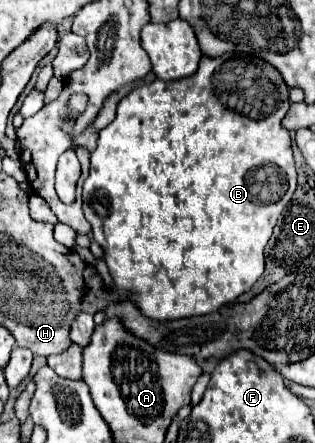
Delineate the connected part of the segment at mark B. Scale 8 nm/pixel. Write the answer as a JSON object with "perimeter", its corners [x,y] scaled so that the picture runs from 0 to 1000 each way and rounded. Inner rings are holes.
{"perimeter":[[[695,126],[695,131],[644,131],[619,172],[517,185],[492,181],[479,190],[441,190],[441,199],[416,203],[371,239],[365,271],[314,298],[308,334],[289,343],[289,393],[263,415],[263,483],[289,506],[295,542],[333,569],[333,596],[359,628],[359,641],[397,659],[410,659],[403,677],[422,682],[460,718],[479,722],[575,722],[613,713],[651,713],[702,691],[740,682],[771,659],[797,655],[803,641],[841,609],[841,573],[835,560],[867,528],[867,510],[917,460],[937,415],[943,388],[930,375],[924,343],[924,307],[892,284],[898,262],[917,248],[917,199],[898,190],[898,176],[873,163],[873,153],[848,149],[848,140],[810,126]]]}

